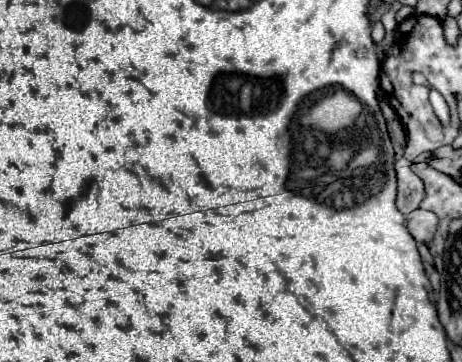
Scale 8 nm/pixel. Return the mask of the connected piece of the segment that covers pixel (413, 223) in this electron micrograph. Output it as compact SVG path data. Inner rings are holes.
M415 209L407 215L407 225L409 225L409 233L413 235L413 239L417 243L429 245L433 239L433 233L437 231L439 219L435 213L425 211L425 209Z

